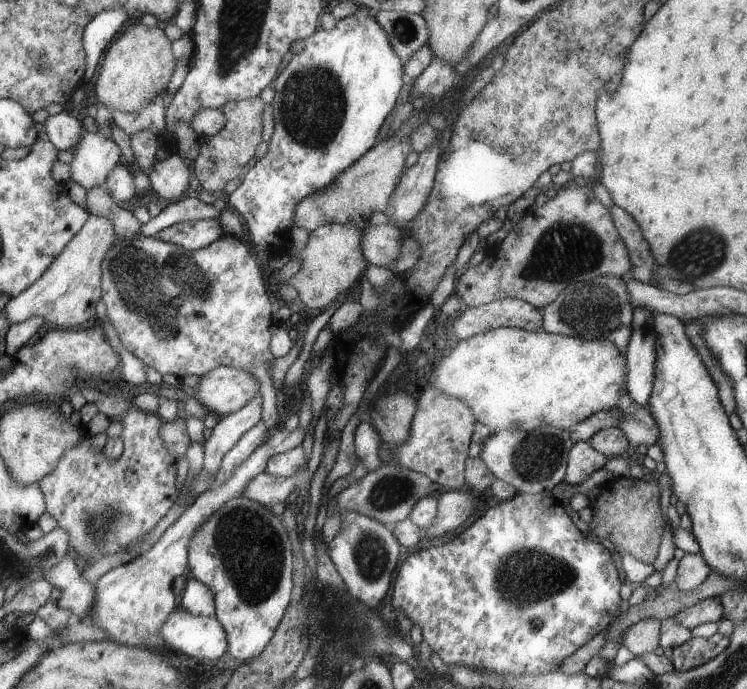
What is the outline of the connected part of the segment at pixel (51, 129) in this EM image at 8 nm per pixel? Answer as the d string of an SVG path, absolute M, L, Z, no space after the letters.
M62 111L43 123L44 134L58 150L74 150L80 142L84 127L81 114L72 116Z

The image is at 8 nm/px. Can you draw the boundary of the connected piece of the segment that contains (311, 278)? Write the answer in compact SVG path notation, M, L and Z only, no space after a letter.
M340 223L323 224L309 234L308 242L306 242L306 247L303 250L298 250L290 245L290 255L302 258L303 266L299 272L287 281L287 284L291 284L296 288L302 305L314 308L314 310L318 310L318 308L322 310L333 304L340 296L345 294L350 286L354 286L354 282L360 280L360 276L366 274L369 262L366 260L361 245L364 226L366 225L354 227Z

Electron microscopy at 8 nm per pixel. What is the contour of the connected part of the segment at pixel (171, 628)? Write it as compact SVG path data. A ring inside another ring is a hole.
M182 608L170 614L160 636L174 650L206 660L220 658L230 647L227 631L219 619L195 615Z

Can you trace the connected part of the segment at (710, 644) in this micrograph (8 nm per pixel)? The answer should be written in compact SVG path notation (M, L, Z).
M721 633L708 638L692 637L673 650L670 660L676 671L692 670L716 658L729 644L729 638Z

